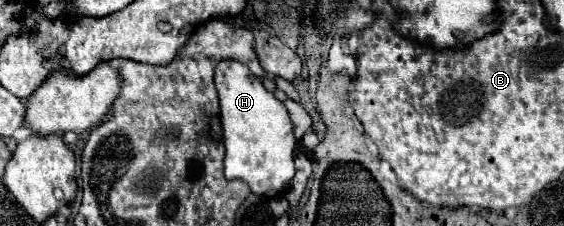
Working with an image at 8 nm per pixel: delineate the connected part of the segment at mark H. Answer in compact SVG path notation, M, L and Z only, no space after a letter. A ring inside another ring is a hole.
M223 60L217 64L215 88L219 94L225 138L225 178L245 180L253 194L285 194L295 174L293 156L297 150L297 138L293 136L293 124L283 102L263 86L259 76L251 74L247 66L235 60Z

